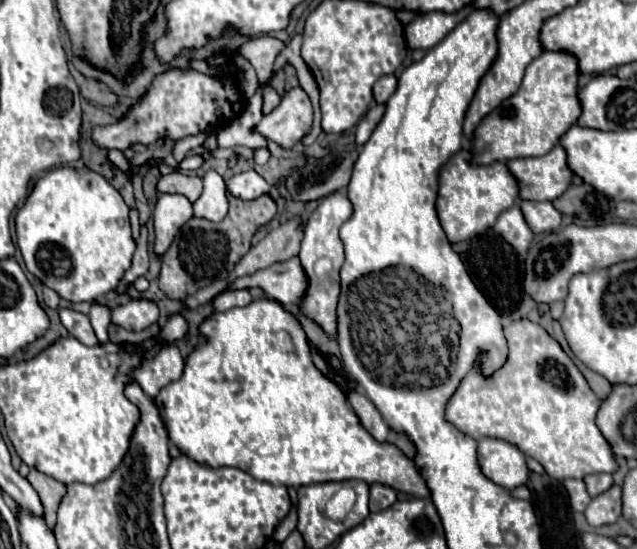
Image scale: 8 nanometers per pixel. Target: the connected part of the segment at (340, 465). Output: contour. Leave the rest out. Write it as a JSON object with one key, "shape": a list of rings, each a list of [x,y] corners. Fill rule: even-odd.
{"shape":[[[259,298],[243,308],[219,312],[199,326],[199,334],[209,342],[201,342],[189,354],[183,376],[177,382],[167,384],[155,398],[169,438],[183,454],[211,468],[239,468],[269,484],[297,488],[331,480],[363,480],[367,484],[385,484],[417,498],[429,496],[429,488],[415,470],[413,460],[409,460],[393,442],[375,440],[359,422],[337,382],[315,368],[303,326],[281,302]]]}

